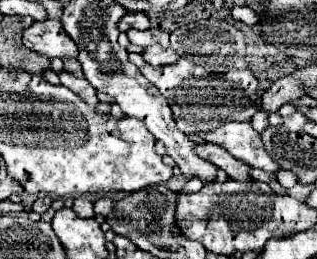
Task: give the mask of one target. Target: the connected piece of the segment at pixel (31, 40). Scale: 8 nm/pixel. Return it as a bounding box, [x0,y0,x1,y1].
[23,20,79,58]

